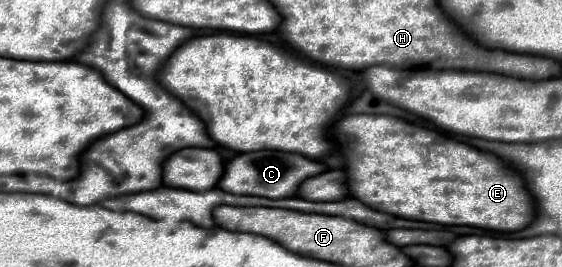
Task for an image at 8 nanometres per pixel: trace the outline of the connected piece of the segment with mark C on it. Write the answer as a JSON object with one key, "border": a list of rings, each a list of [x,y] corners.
{"border":[[[256,151],[256,153],[240,153],[226,161],[224,175],[218,183],[222,191],[234,193],[234,195],[262,195],[268,199],[282,199],[282,197],[294,197],[298,185],[324,171],[326,167],[314,159],[308,159],[304,155],[296,153],[282,153],[282,151]]]}

